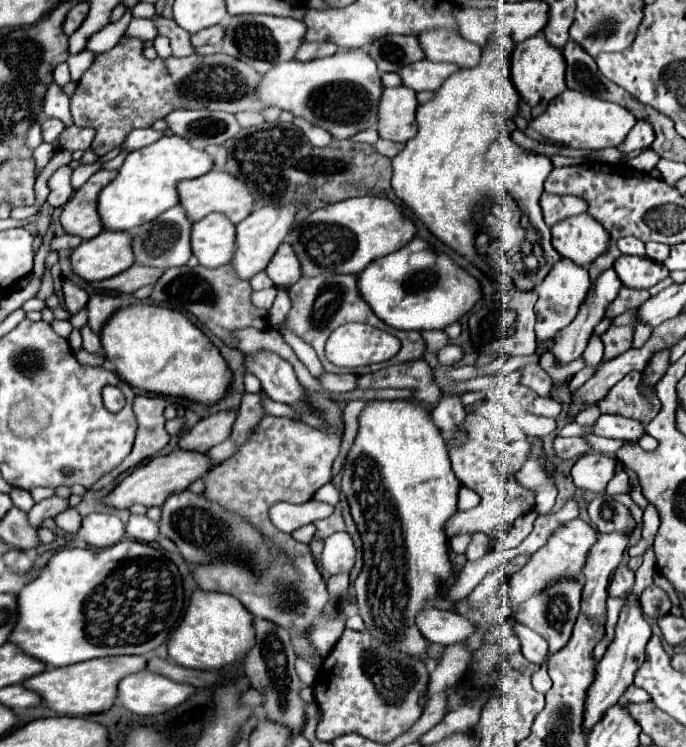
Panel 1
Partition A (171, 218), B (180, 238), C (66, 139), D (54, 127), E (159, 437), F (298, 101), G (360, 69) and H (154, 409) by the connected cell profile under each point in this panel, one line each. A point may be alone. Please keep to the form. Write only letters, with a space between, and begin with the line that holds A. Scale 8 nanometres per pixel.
A B
C
D
E H
F G

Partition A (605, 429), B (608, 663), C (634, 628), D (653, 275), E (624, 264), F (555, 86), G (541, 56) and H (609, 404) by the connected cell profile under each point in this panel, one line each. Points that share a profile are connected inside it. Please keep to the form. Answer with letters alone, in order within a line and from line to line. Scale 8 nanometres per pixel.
A
B C
D E
F G
H

